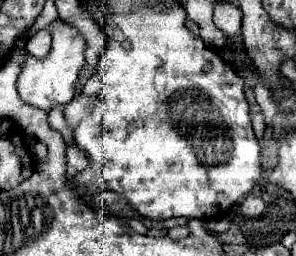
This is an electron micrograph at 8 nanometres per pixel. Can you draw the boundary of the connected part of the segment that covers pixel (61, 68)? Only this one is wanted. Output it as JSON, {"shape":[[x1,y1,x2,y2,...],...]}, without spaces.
{"shape":[[60,18,53,21,49,25,49,29,53,33,53,45,51,45,49,55,43,59,27,55,17,80,17,91,20,98,25,103,39,107,43,111,49,111,55,105,69,103,77,95,77,81,79,81,81,69,85,65,85,47,87,47,87,41,83,39,83,35,77,28,65,24]]}

